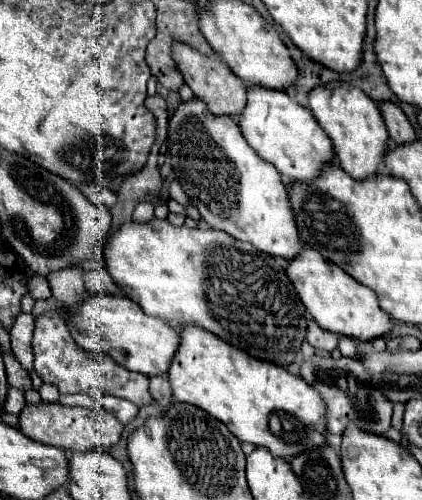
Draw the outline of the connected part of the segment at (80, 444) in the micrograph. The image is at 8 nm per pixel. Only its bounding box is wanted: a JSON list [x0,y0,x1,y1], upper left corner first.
[19,403,123,453]

